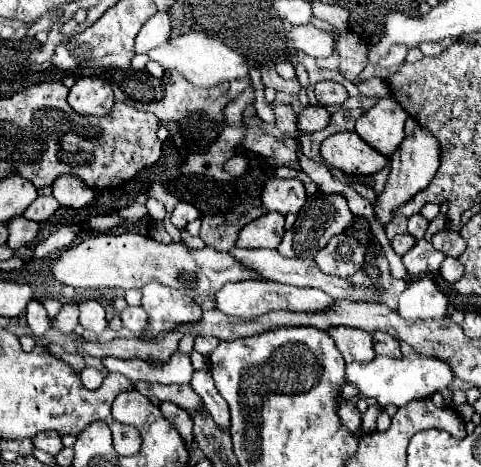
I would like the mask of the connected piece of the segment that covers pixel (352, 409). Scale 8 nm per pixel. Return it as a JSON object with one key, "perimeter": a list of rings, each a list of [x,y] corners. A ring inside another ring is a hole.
{"perimeter":[[[343,400],[343,402],[339,404],[339,412],[337,412],[337,414],[339,414],[341,424],[343,424],[345,428],[349,428],[351,432],[361,426],[361,414],[359,414],[357,406],[355,406],[351,400]]]}

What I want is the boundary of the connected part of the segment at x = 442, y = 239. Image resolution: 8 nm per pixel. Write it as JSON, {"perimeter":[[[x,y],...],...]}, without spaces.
{"perimeter":[[[441,230],[431,238],[431,242],[435,250],[443,252],[445,256],[453,256],[453,258],[461,256],[465,250],[465,240],[457,230]]]}

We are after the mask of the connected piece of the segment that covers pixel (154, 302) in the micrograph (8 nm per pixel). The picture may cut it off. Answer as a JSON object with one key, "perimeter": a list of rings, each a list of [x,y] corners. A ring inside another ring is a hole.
{"perimeter":[[[151,282],[141,288],[141,306],[149,314],[149,328],[141,338],[157,336],[175,330],[181,324],[191,324],[201,318],[201,306],[187,294],[167,288],[159,282]]]}

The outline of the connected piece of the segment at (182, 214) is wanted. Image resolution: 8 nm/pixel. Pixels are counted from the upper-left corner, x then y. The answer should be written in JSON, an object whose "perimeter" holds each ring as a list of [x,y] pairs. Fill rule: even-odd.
{"perimeter":[[[179,202],[175,206],[173,214],[171,214],[171,222],[177,228],[185,228],[189,222],[193,222],[197,218],[199,218],[199,210],[193,204],[187,204],[187,202]]]}

